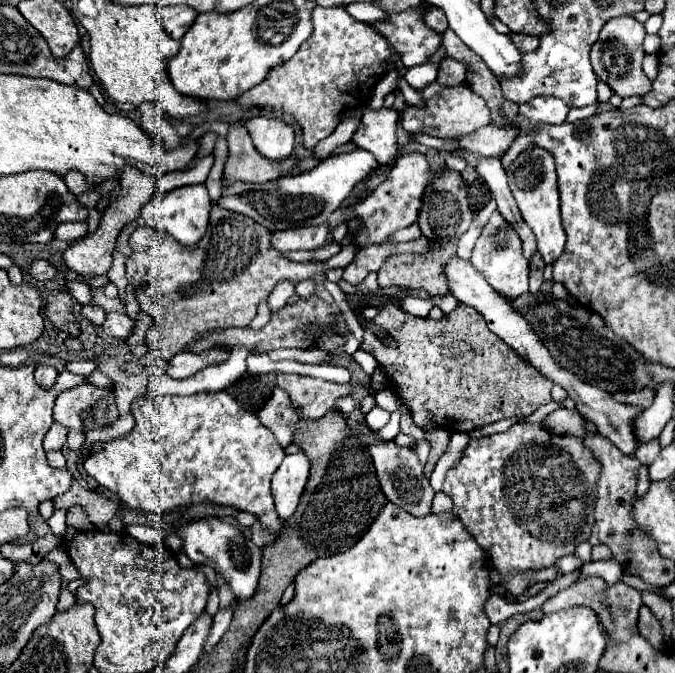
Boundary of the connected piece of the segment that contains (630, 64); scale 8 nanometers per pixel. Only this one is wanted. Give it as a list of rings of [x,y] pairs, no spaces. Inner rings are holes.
[[[621,16],[609,20],[601,30],[601,40],[591,48],[591,64],[599,80],[605,80],[615,94],[621,98],[647,94],[651,92],[651,82],[643,74],[641,62],[643,62],[643,38],[645,28],[641,22],[637,22],[633,16]]]

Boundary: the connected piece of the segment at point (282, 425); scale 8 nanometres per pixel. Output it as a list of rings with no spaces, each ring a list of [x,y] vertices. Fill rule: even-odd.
[[[275,386],[271,398],[265,402],[265,406],[257,412],[257,418],[261,420],[261,424],[265,428],[269,428],[275,438],[279,440],[279,444],[285,448],[291,444],[293,432],[295,432],[295,424],[301,422],[299,416],[295,416],[295,410],[291,408],[289,396],[283,388]]]

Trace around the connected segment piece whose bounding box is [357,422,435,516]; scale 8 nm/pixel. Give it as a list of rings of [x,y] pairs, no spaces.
[[[357,422],[359,424],[359,432],[363,436],[363,442],[367,444],[375,468],[377,468],[377,476],[379,482],[383,486],[383,492],[387,496],[389,502],[393,502],[395,506],[411,512],[413,516],[425,516],[431,512],[431,502],[433,502],[433,488],[429,484],[429,480],[423,474],[423,464],[419,462],[417,454],[413,452],[411,446],[397,446],[393,440],[383,440],[377,436],[375,430],[371,430],[365,422]]]

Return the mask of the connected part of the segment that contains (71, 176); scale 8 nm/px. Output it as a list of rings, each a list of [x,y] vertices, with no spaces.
[[[69,172],[69,174],[65,176],[65,184],[69,186],[69,190],[71,190],[73,194],[83,194],[83,192],[95,190],[93,186],[89,186],[89,184],[83,180],[83,176],[79,176],[79,172]]]

